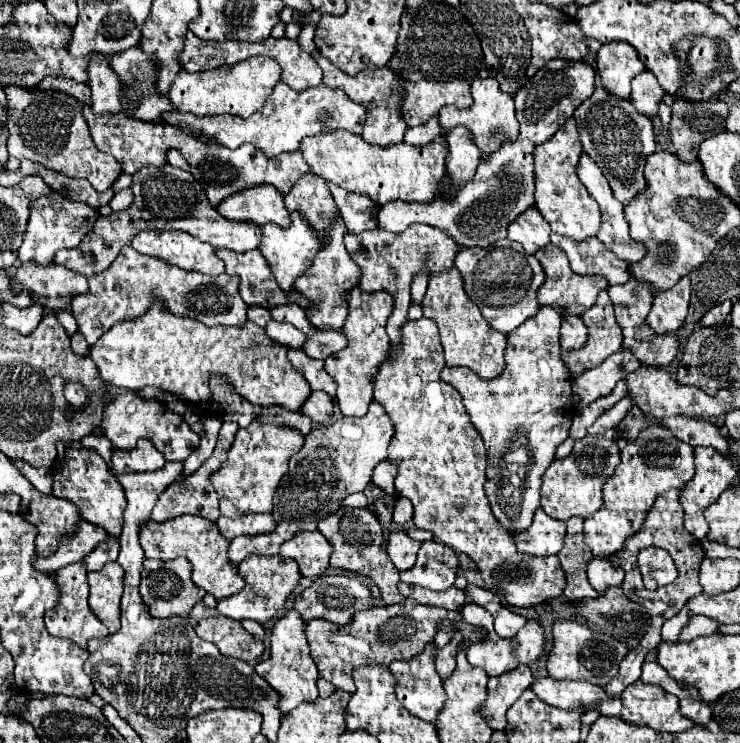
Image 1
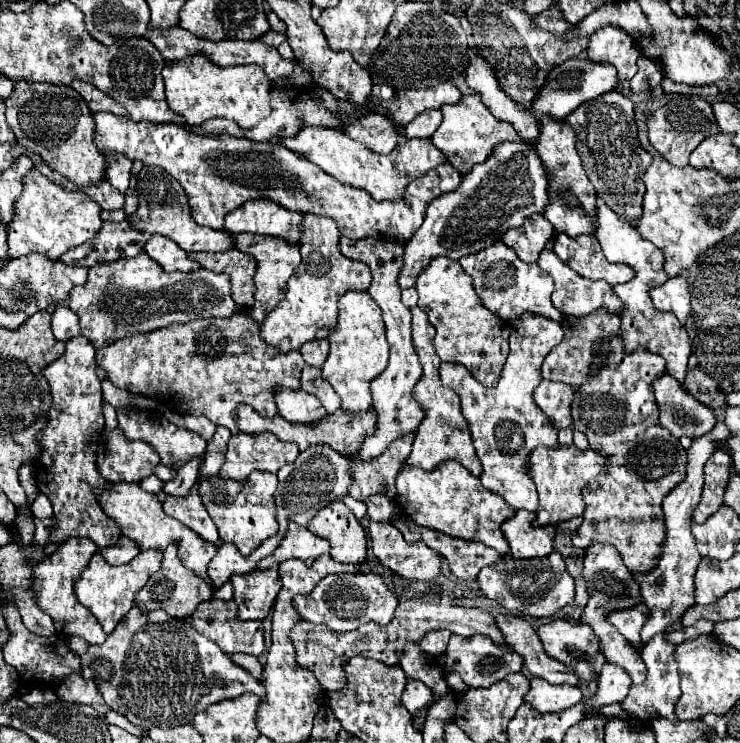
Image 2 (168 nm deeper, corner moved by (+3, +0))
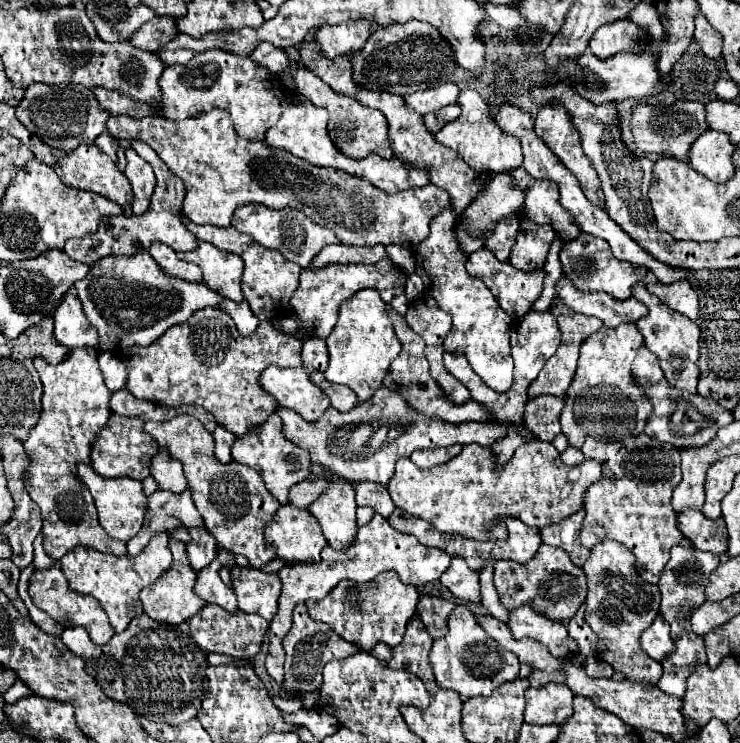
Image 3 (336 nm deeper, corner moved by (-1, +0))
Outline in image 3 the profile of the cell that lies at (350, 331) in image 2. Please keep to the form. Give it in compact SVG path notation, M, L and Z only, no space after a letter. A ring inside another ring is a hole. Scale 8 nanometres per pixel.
M359 290L353 298L339 306L339 318L333 332L327 336L329 346L329 368L325 378L335 384L349 386L359 402L367 402L377 388L381 388L389 364L397 358L401 346L395 338L391 320L385 314L387 304L375 290Z

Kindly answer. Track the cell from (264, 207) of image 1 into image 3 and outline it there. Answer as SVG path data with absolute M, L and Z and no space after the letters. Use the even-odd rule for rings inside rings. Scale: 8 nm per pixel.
M251 204L251 206L241 206L235 210L231 226L237 228L243 234L249 234L255 242L259 242L265 248L275 248L279 250L287 260L297 262L299 266L307 266L315 254L319 254L321 248L327 244L339 242L331 230L315 224L311 218L307 218L301 210L273 210L269 206L261 204Z

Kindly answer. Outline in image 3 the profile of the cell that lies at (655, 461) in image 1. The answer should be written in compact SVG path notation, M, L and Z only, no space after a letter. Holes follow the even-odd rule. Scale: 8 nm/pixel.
M639 434L637 438L641 442L619 452L613 460L607 460L603 464L603 478L585 490L585 520L579 540L585 548L593 548L601 538L611 538L623 544L633 552L639 576L657 584L669 562L671 548L683 538L677 526L677 514L671 508L671 494L681 482L681 452L647 434Z

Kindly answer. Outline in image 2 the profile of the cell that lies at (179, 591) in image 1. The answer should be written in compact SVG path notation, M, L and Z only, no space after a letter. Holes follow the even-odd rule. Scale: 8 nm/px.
M171 544L165 548L163 552L163 566L157 574L153 574L147 584L137 592L137 598L135 598L135 606L143 612L151 612L151 610L163 610L167 612L171 618L177 618L177 620L183 620L187 618L189 614L195 612L197 604L199 602L207 602L213 598L213 588L207 586L207 582L199 576L195 576L191 570L187 570L179 556L177 556L177 546Z

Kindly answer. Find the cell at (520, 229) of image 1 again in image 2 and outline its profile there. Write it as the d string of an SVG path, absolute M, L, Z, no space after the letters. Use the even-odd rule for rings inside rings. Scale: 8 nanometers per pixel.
M533 214L529 218L525 218L523 226L507 230L503 234L501 242L505 246L513 248L515 254L523 262L537 262L541 250L547 246L553 232L555 230L551 230L551 224L547 222L547 218L543 218L541 214Z

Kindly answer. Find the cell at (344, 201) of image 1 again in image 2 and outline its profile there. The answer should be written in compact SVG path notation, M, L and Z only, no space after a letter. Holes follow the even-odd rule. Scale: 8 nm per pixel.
M111 112L95 114L95 122L95 146L101 152L121 152L131 160L143 160L147 166L161 166L167 170L167 174L183 186L193 220L217 230L223 230L223 218L243 202L271 198L287 210L335 220L339 232L347 238L387 238L389 242L405 244L423 224L427 202L439 198L439 194L457 190L461 182L459 172L451 164L441 164L423 178L411 182L401 200L375 202L367 192L341 184L279 142L253 142L229 134L195 134L189 132L185 124L133 122L131 118Z

